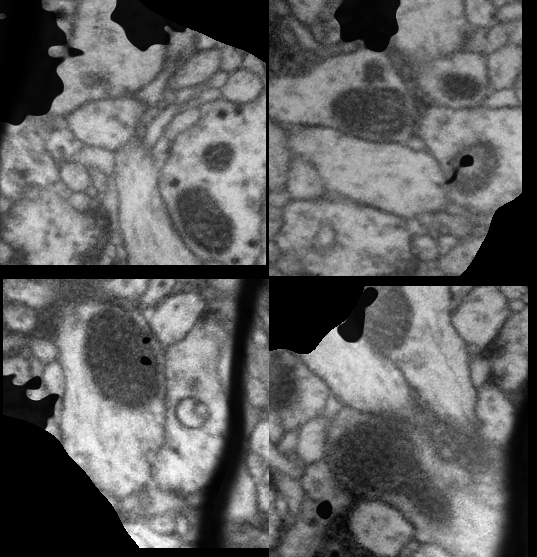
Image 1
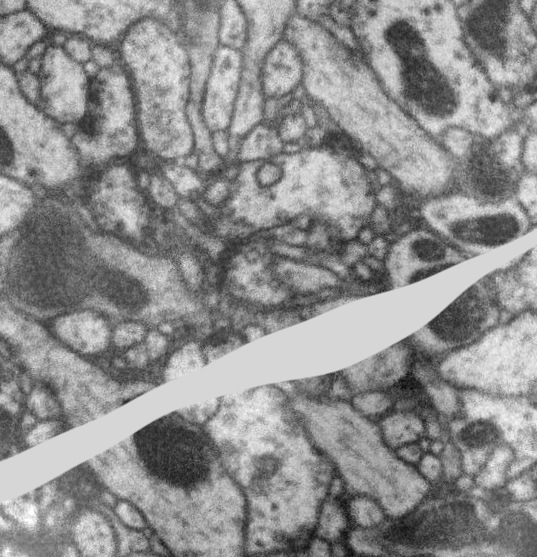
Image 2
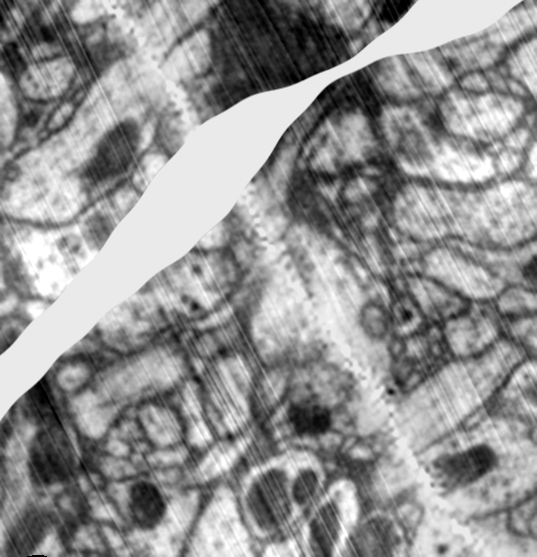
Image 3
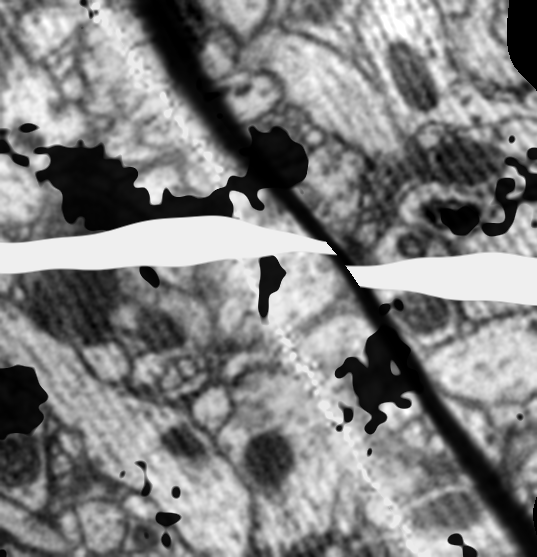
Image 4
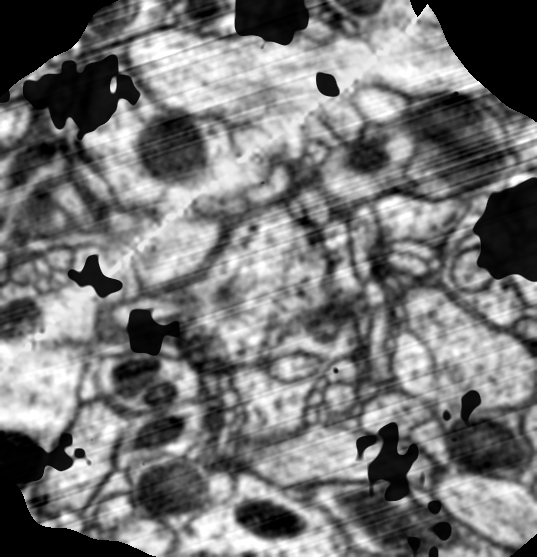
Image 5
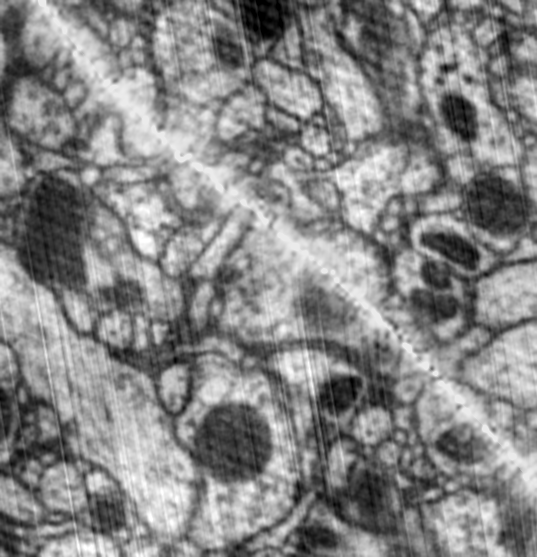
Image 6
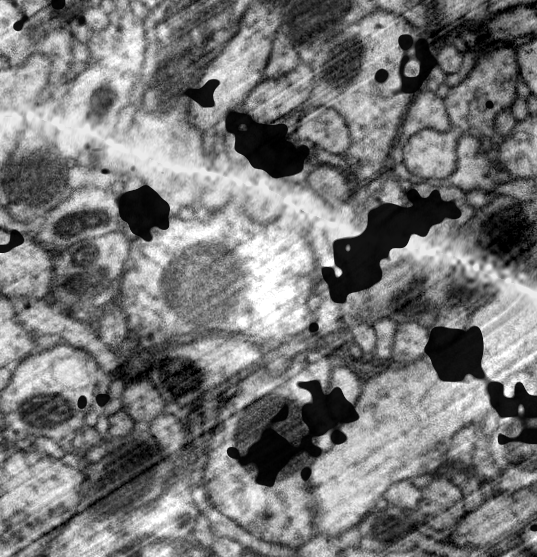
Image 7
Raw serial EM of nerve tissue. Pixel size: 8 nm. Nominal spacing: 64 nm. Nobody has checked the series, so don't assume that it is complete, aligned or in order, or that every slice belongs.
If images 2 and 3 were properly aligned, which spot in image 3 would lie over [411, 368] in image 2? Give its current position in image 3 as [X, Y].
[226, 446]

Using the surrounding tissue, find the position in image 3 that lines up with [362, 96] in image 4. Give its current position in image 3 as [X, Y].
[437, 425]

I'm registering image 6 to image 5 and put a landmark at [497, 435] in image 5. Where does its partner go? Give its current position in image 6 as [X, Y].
[238, 0]

